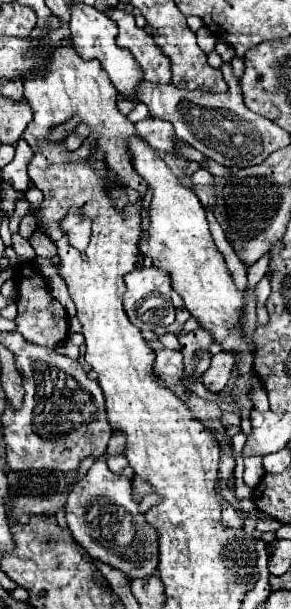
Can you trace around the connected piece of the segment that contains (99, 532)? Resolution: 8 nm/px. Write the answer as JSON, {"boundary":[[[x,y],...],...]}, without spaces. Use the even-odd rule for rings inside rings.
{"boundary":[[[97,459],[95,465],[89,469],[85,477],[81,477],[75,487],[69,493],[67,499],[67,525],[75,537],[75,541],[95,559],[101,563],[111,565],[113,569],[119,569],[125,579],[149,579],[151,575],[157,575],[159,565],[159,535],[153,525],[147,523],[145,515],[139,513],[139,503],[133,499],[133,483],[127,477],[119,477],[113,471],[109,471],[105,459]]]}

